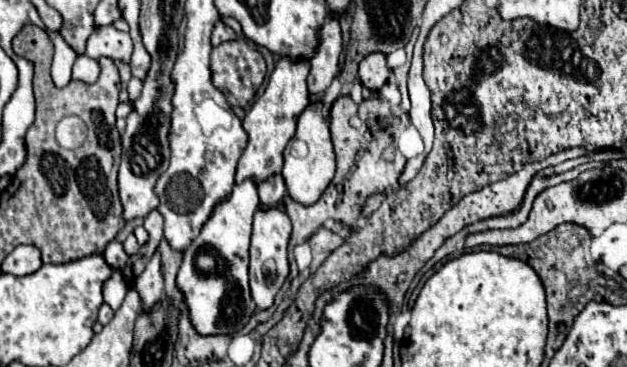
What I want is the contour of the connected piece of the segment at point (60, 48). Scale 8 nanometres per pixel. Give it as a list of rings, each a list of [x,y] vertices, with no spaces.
[[[45,29],[45,33],[49,35],[49,39],[55,45],[55,57],[53,57],[53,67],[51,67],[53,83],[57,87],[65,87],[71,81],[71,67],[73,67],[73,61],[77,59],[77,53],[61,39],[61,35],[57,31]]]

